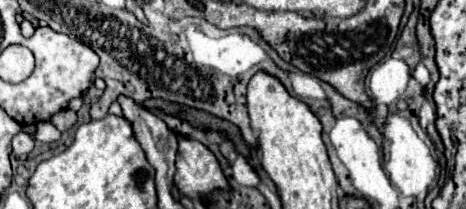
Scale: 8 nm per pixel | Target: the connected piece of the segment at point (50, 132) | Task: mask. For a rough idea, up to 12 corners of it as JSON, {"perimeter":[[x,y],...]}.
{"perimeter":[[48,123],[36,125],[34,139],[52,143],[60,131]]}

